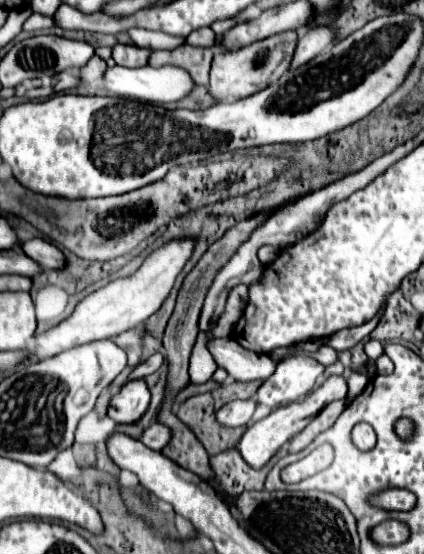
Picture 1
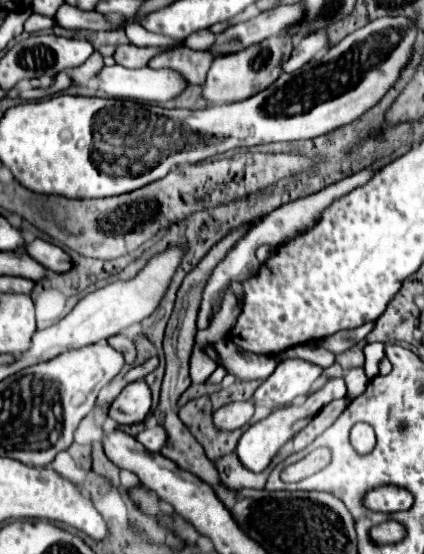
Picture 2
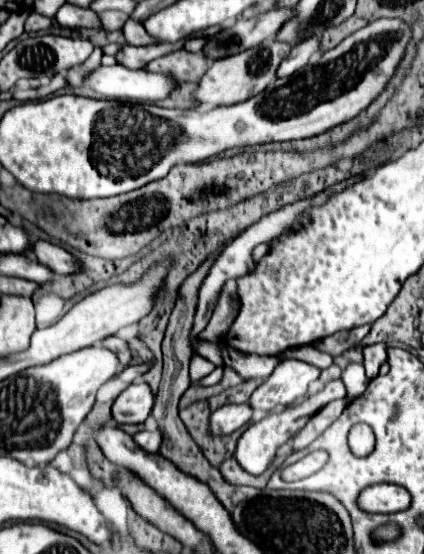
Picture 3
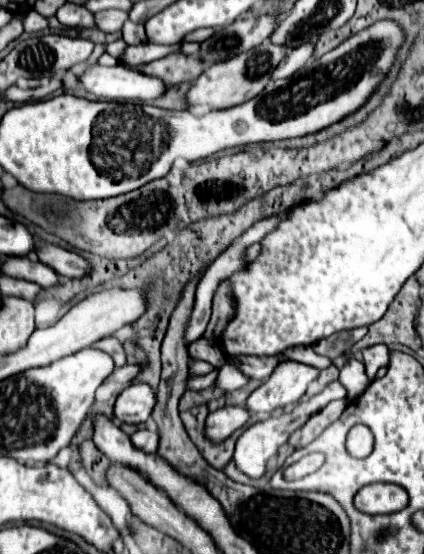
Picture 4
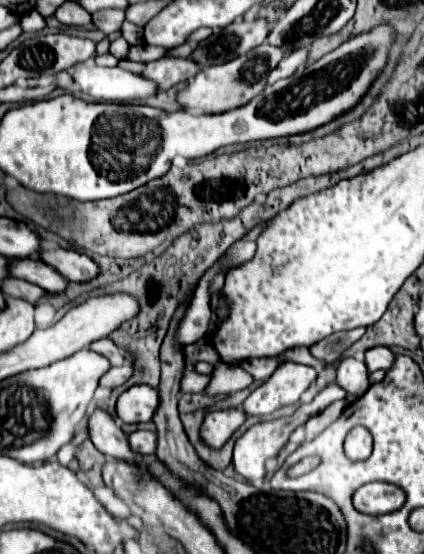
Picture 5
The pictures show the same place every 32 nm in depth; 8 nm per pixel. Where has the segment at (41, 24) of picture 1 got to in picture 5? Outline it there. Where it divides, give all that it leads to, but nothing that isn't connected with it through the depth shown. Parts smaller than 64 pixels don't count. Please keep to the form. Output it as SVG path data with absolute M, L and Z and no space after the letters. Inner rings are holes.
M32 10L32 12L28 12L28 14L24 14L20 18L20 26L22 26L24 32L38 32L38 30L42 30L46 26L46 22L36 10Z

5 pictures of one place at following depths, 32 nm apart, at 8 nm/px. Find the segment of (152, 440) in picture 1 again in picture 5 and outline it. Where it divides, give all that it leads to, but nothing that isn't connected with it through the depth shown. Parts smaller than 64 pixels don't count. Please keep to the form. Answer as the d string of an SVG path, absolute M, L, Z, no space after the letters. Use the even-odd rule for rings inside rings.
M136 430L128 436L128 444L134 454L150 456L154 454L154 448L156 448L156 434L148 430Z

